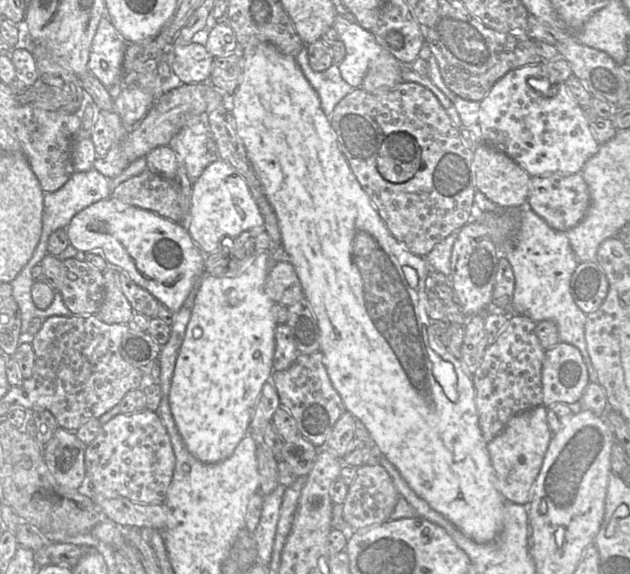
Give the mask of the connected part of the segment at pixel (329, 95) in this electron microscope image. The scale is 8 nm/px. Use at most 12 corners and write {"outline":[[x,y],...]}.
{"outline":[[307,49],[295,57],[329,117],[354,88],[341,77],[339,64],[322,72],[309,65]]}

